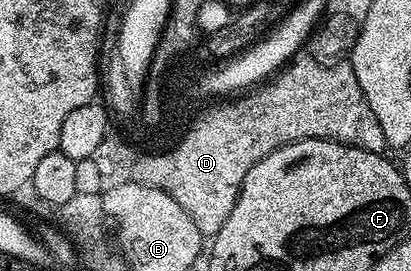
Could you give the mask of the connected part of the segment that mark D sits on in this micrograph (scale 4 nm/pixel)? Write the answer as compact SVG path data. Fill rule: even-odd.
M296 55L267 83L235 99L226 100L223 109L212 109L192 130L191 137L184 141L184 206L180 211L194 219L194 227L198 227L200 234L214 235L222 223L226 223L230 211L234 211L234 203L250 167L292 141L322 139L336 141L339 145L353 145L371 153L385 152L384 132L382 127L378 127L378 119L374 119L370 103L366 103L366 95L362 93L348 93L348 109L294 109L294 103L310 103L310 87L326 87L328 71L342 71L342 61L337 65L322 67L322 63L314 63L312 57Z

